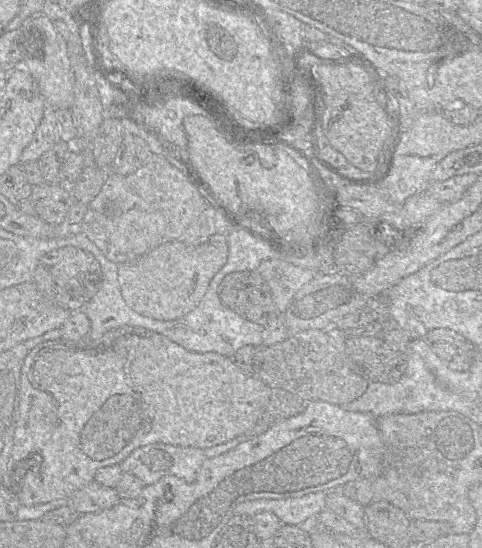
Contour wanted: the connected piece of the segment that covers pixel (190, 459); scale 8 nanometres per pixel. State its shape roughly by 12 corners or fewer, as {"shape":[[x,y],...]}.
{"shape":[[154,443],[119,465],[145,486],[170,475],[192,483],[204,450]]}

